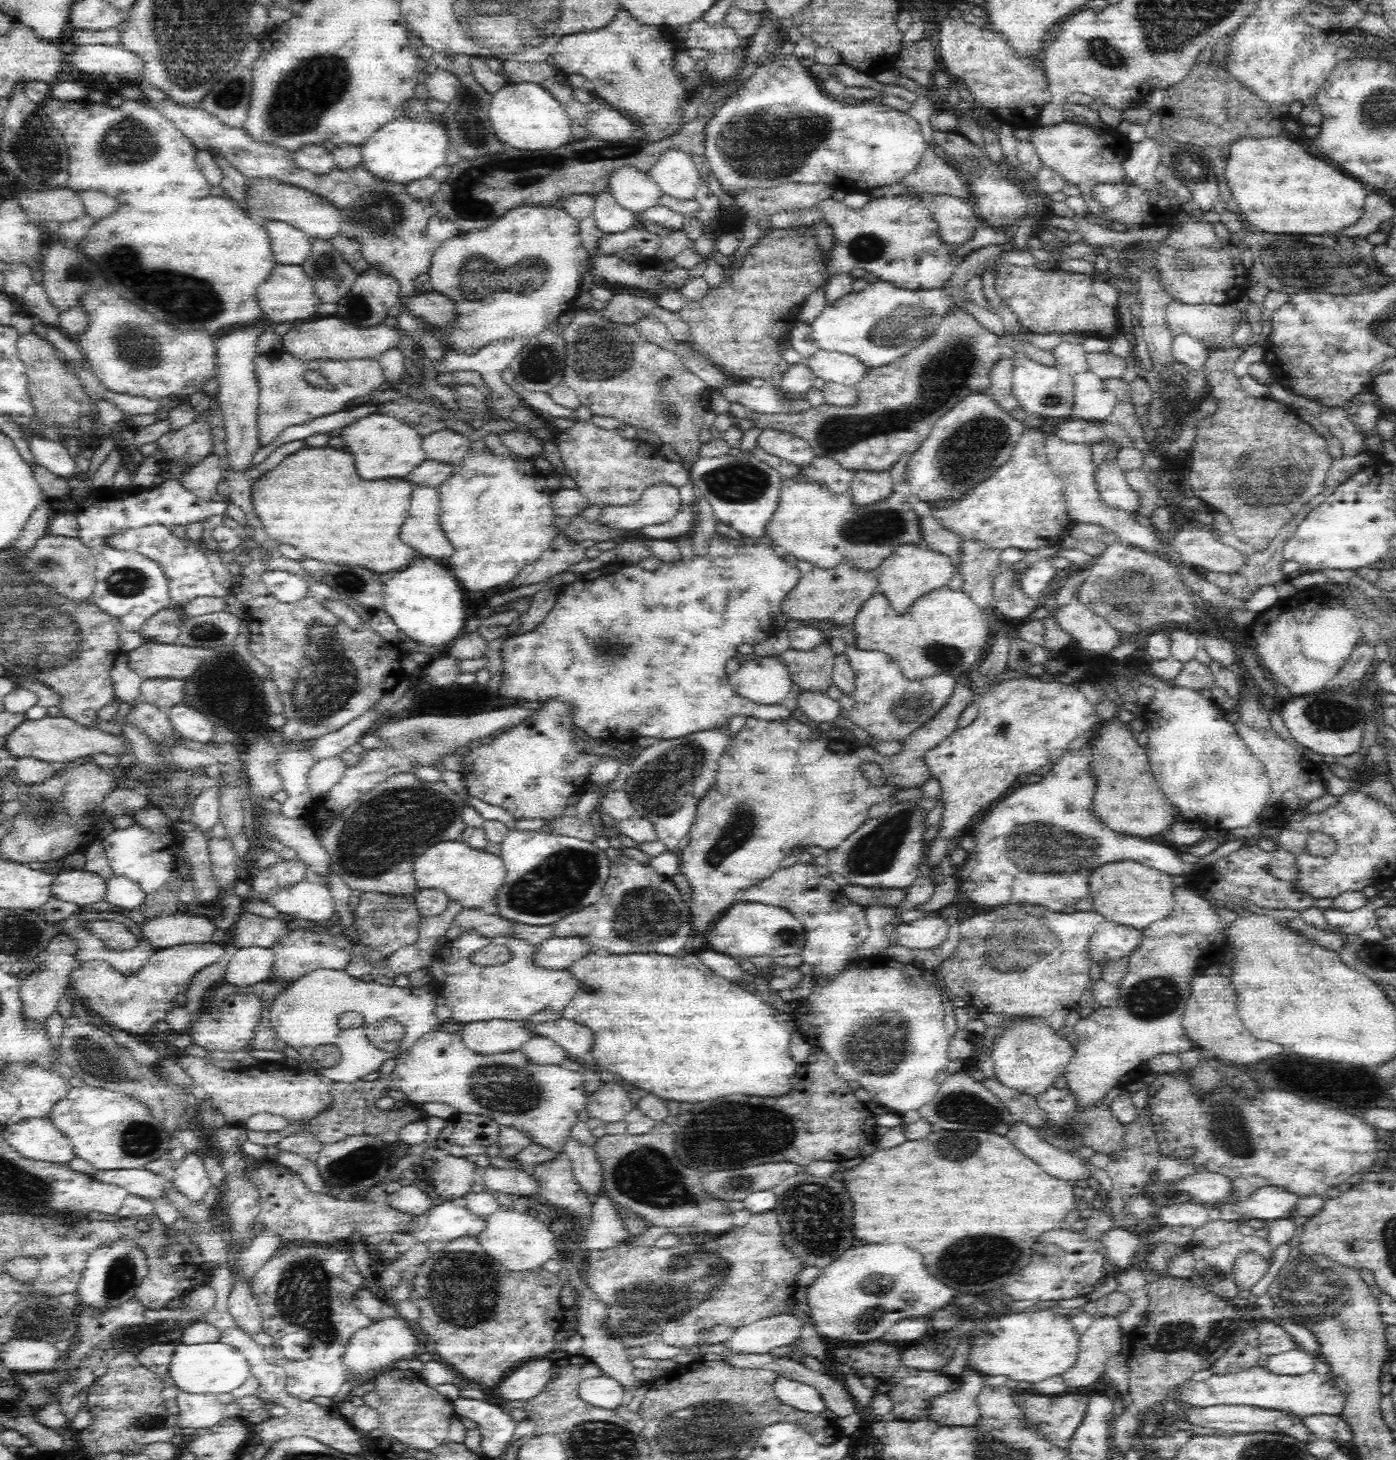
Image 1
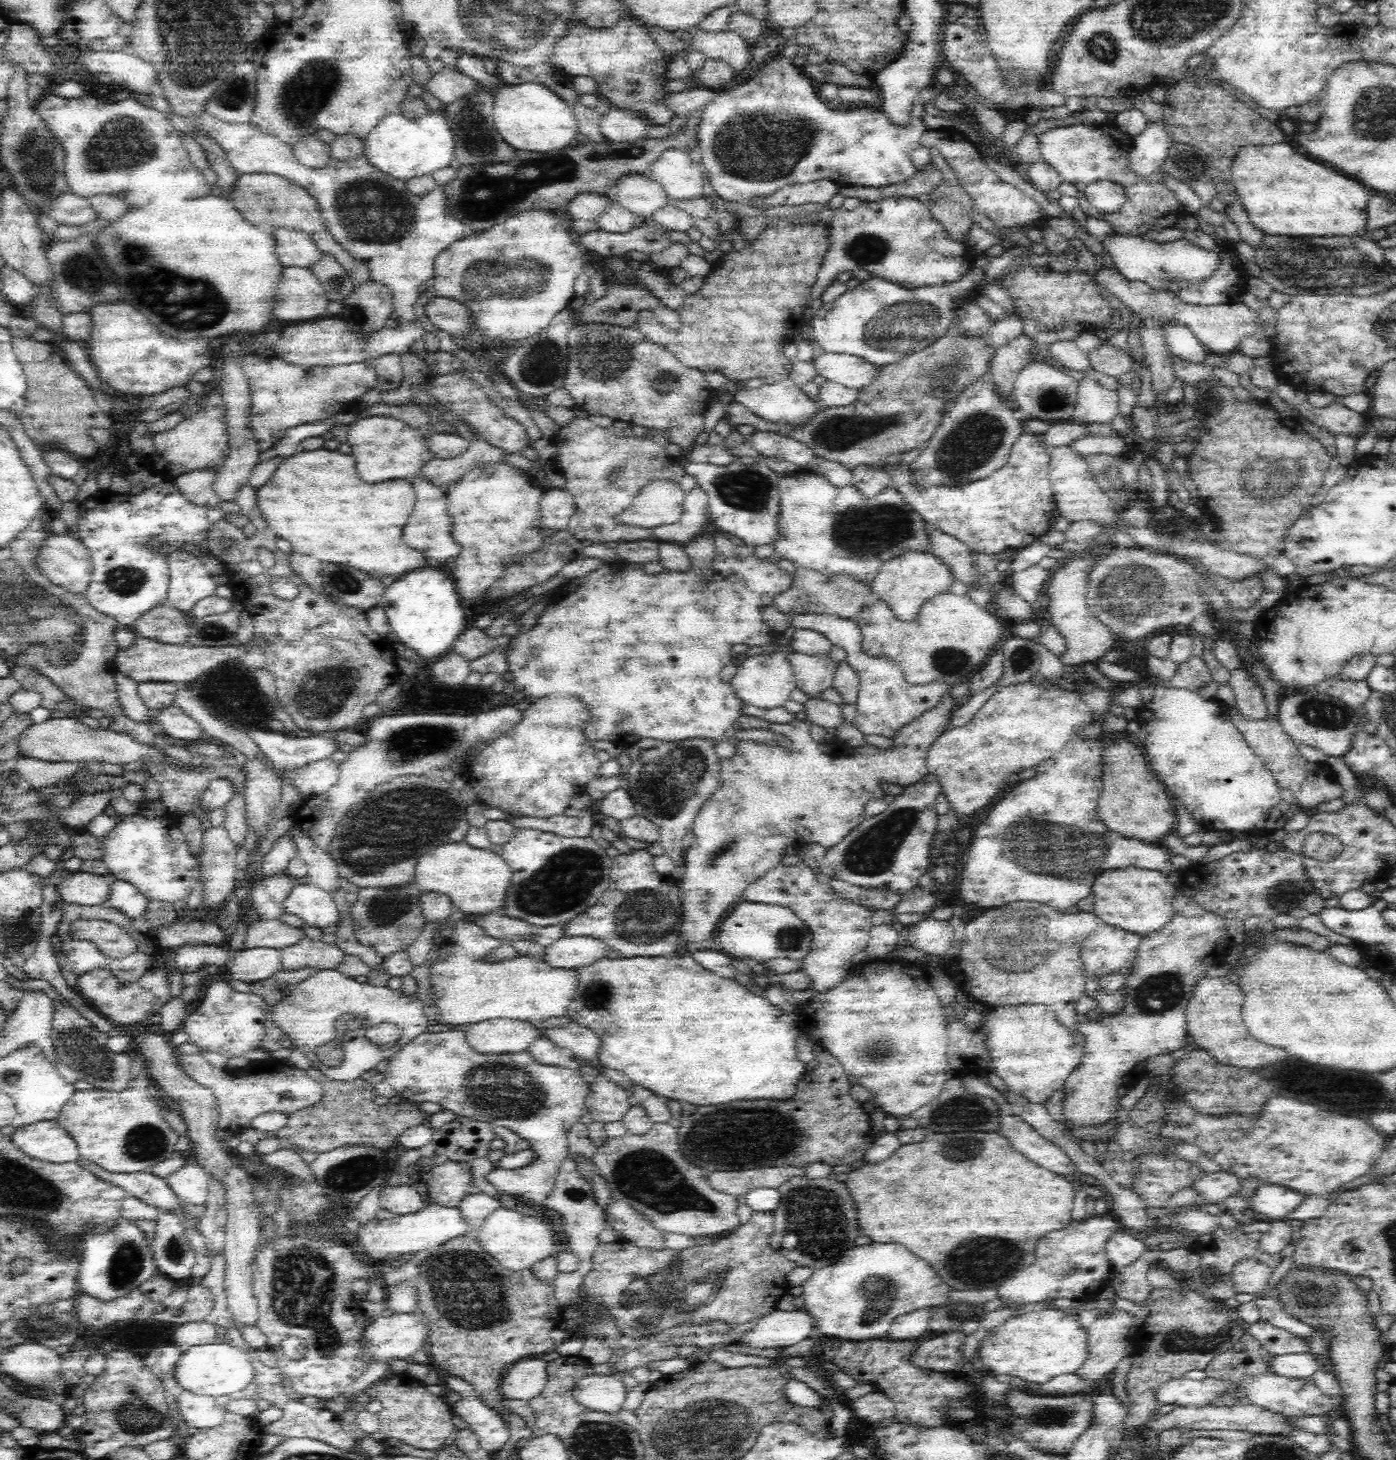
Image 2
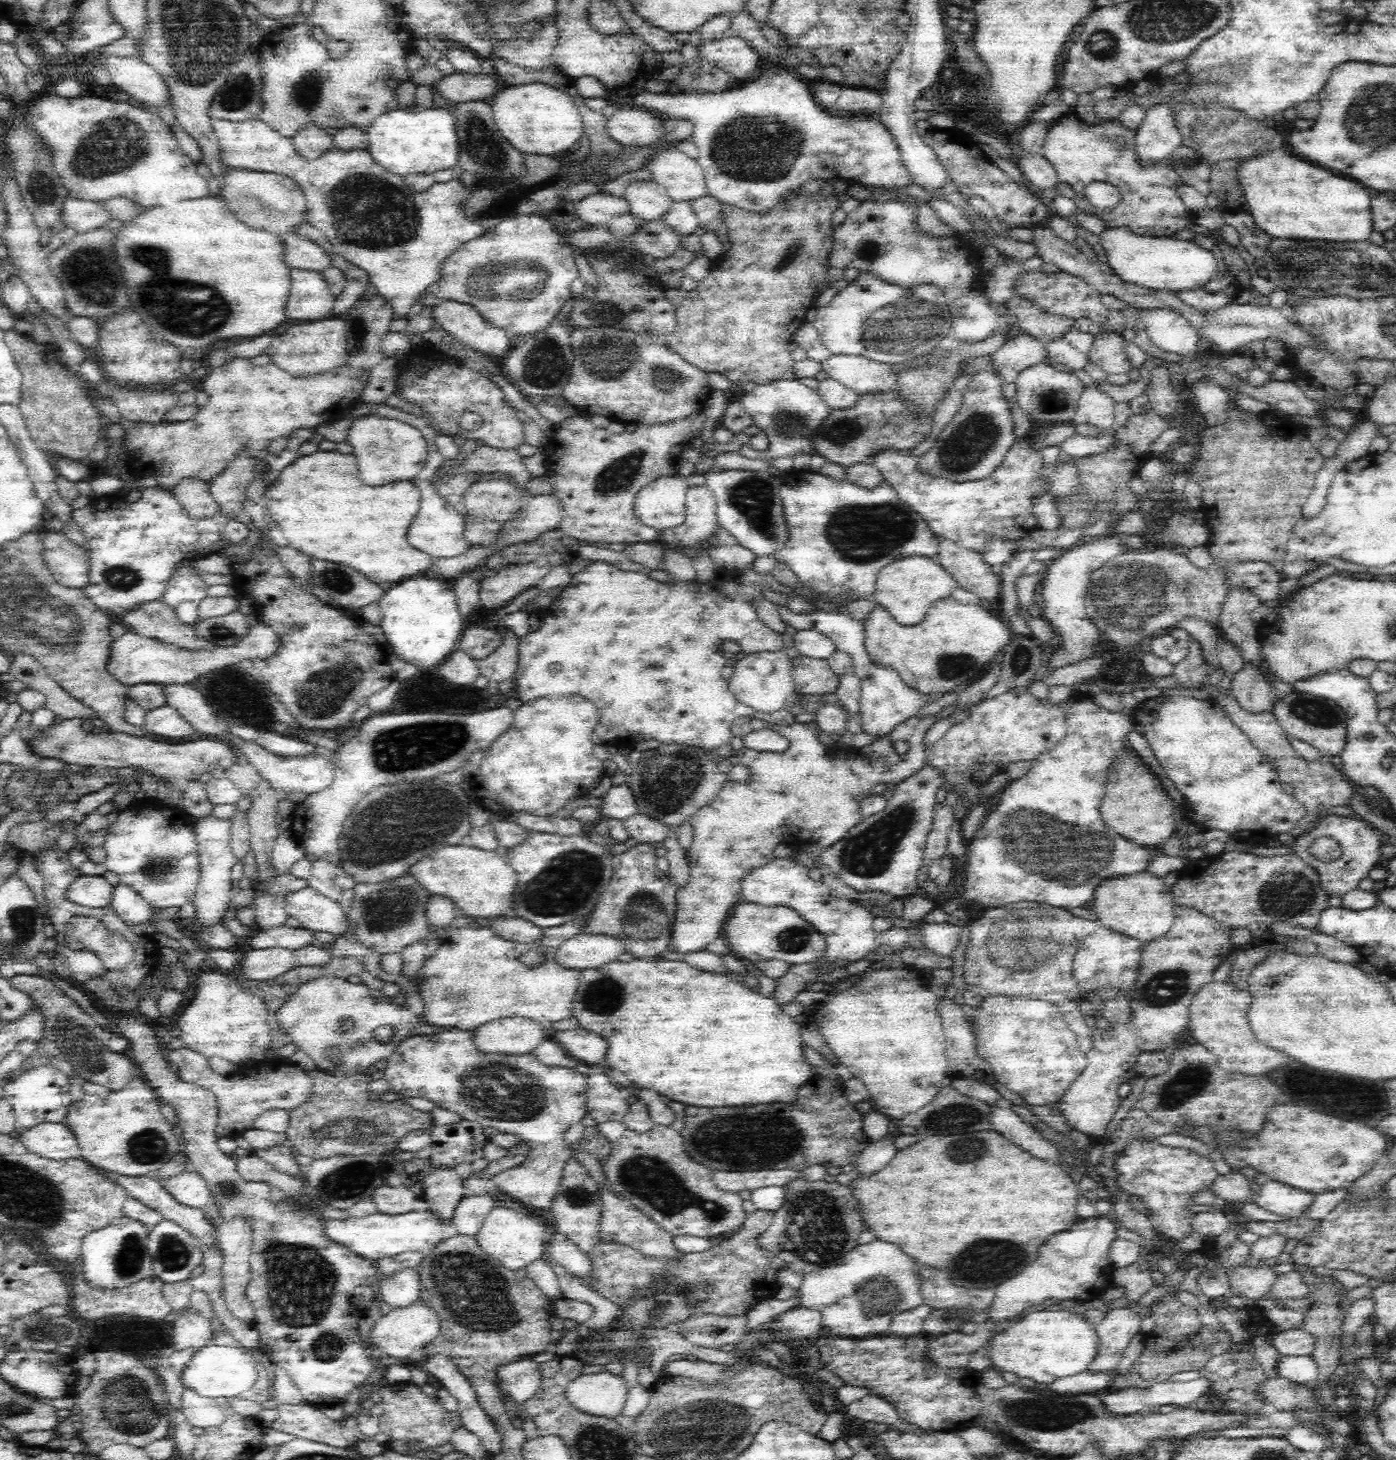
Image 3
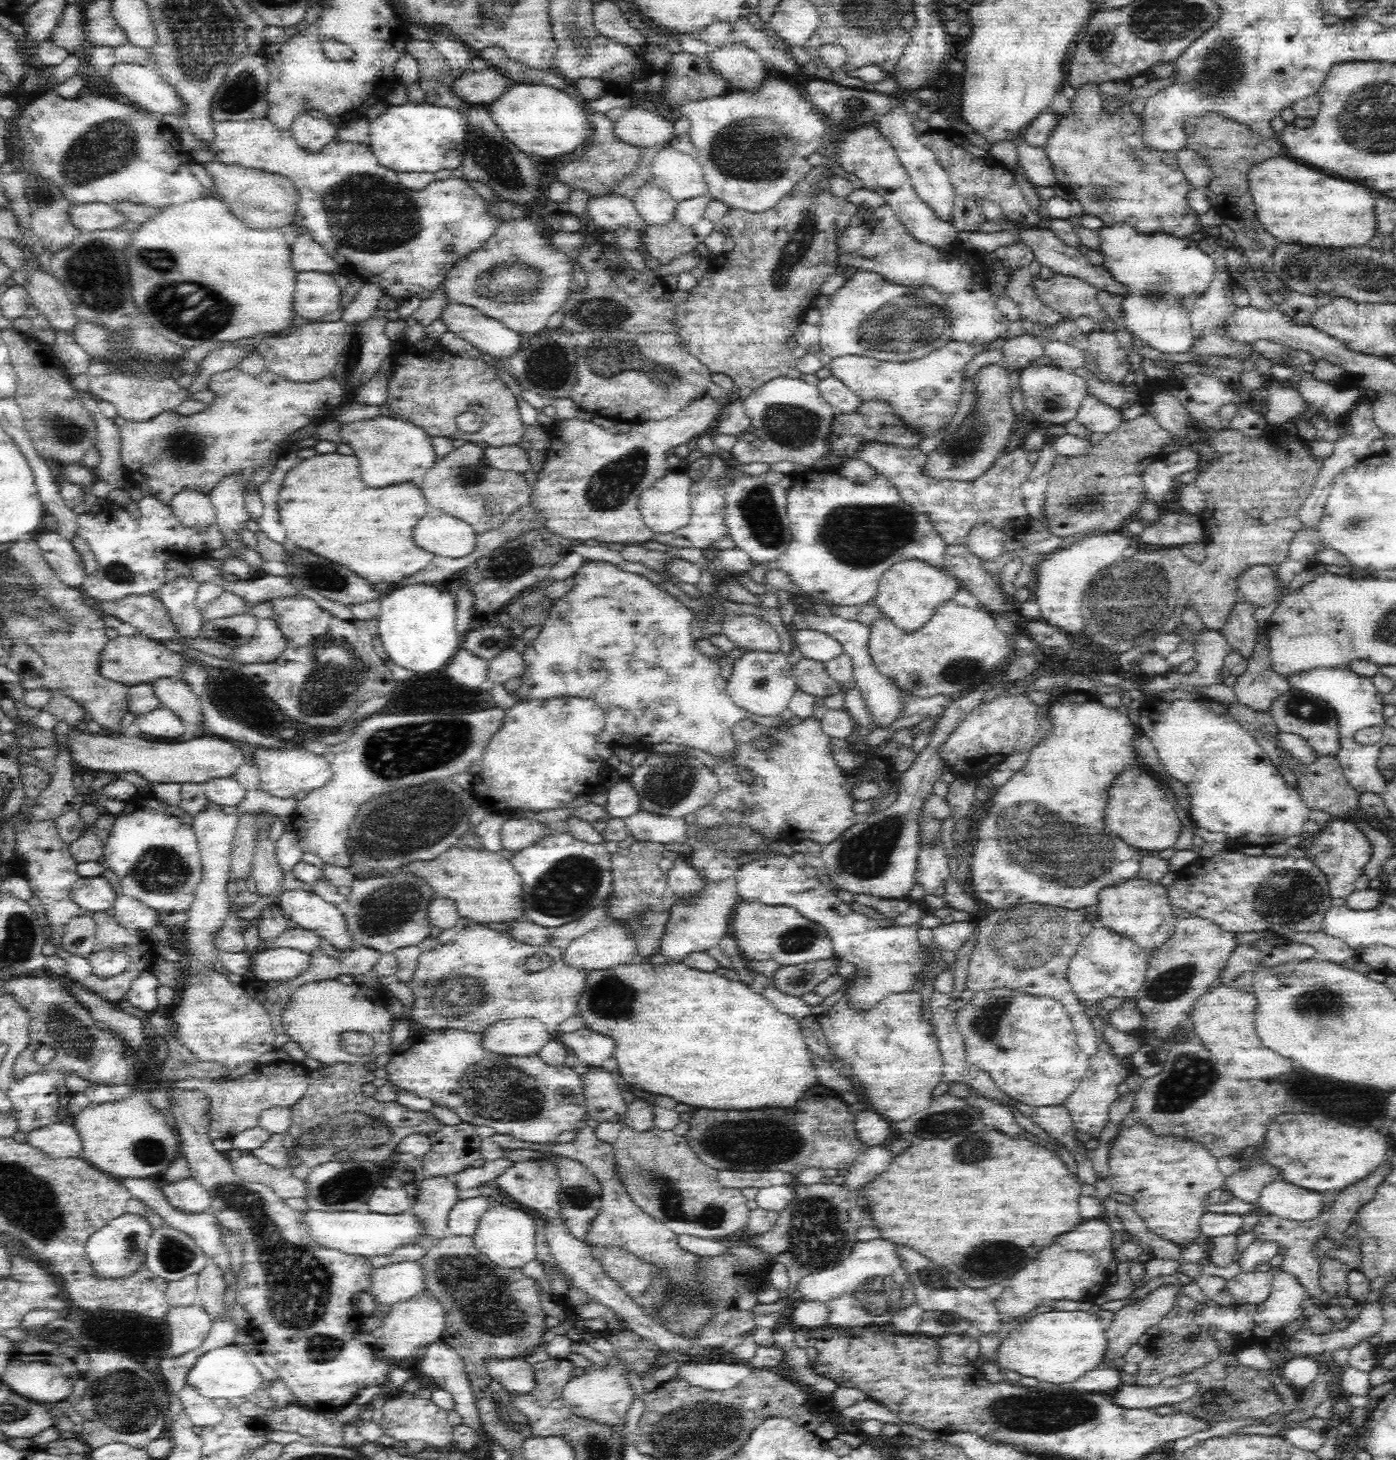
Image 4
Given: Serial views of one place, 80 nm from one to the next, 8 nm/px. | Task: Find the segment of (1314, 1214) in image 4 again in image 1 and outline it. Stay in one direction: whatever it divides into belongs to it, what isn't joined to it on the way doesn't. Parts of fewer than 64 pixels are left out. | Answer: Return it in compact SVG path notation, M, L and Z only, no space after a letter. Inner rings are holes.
M1264 1186L1237 1204L1217 1203L1220 1219L1226 1222L1241 1222L1246 1218L1258 1218L1271 1222L1290 1216L1301 1198L1280 1186Z

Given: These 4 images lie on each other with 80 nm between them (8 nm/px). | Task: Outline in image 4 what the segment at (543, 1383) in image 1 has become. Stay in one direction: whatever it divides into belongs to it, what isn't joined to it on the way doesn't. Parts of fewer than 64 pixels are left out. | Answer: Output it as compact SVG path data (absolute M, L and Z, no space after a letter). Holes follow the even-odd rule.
M484 1358L484 1367L488 1371L492 1384L508 1393L528 1394L535 1386L534 1369L524 1358Z

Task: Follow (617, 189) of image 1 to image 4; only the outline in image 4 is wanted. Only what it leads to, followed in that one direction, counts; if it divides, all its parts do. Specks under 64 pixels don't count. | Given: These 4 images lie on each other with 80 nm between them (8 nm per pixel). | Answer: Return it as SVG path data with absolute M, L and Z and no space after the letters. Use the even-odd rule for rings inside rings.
M650 182L630 195L647 226L670 226L677 220L678 202Z

